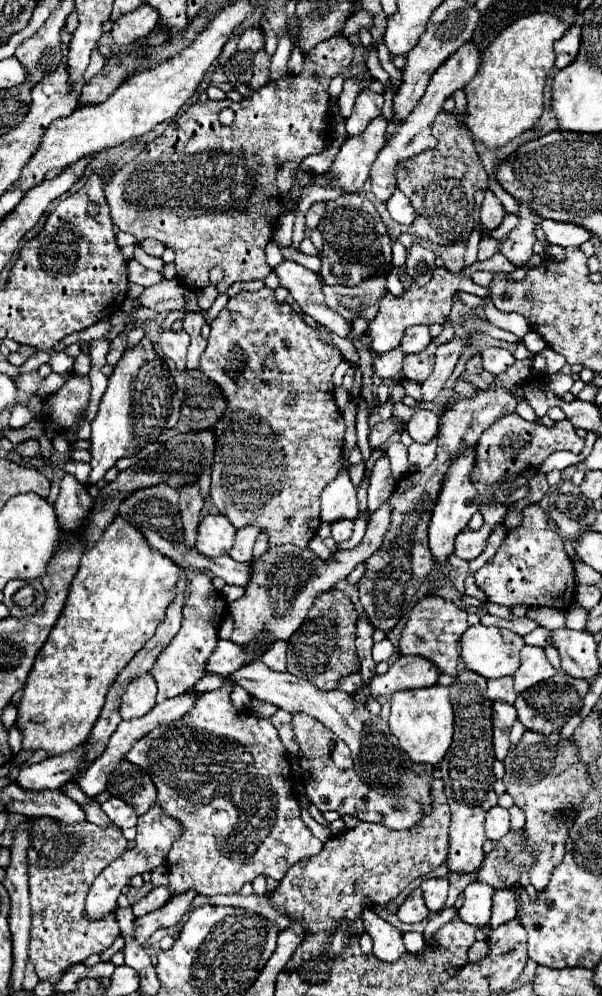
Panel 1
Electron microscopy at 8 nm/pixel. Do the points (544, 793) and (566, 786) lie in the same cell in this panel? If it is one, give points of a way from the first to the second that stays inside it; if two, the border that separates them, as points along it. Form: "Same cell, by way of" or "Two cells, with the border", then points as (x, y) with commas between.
Same cell, by way of (555, 790)

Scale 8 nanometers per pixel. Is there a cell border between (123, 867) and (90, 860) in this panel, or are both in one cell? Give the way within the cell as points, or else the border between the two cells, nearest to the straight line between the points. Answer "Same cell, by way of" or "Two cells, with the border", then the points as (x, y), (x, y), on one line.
Two cells, with the border (114, 912), (98, 921), (88, 920), (84, 914), (85, 899), (92, 882), (98, 877), (98, 874), (114, 860), (123, 856), (127, 850)

